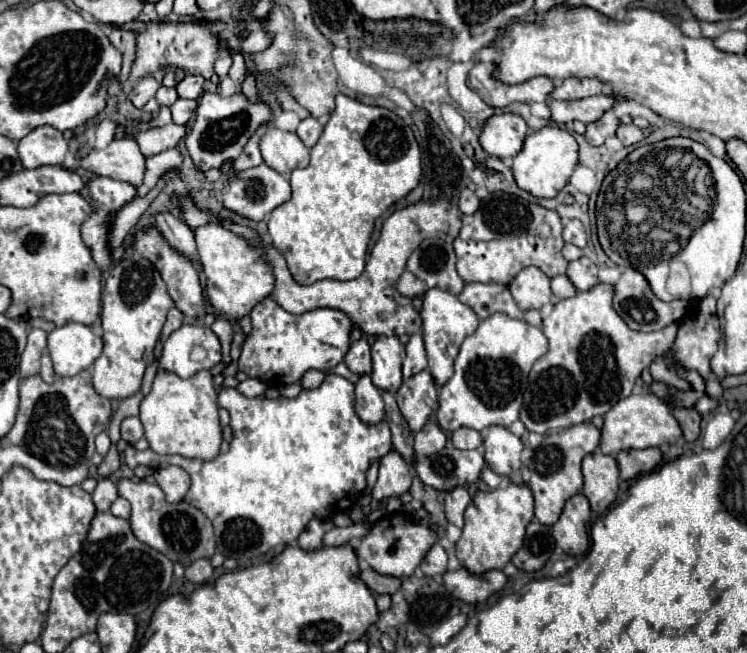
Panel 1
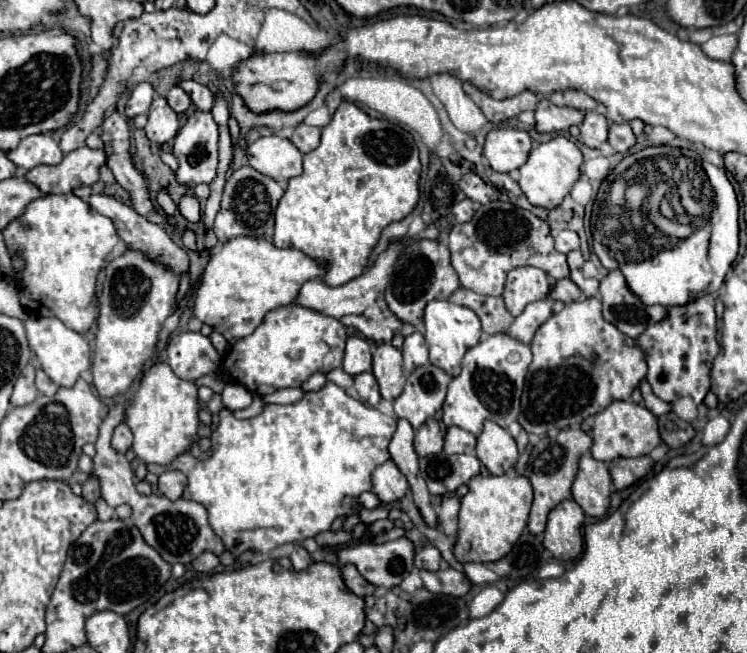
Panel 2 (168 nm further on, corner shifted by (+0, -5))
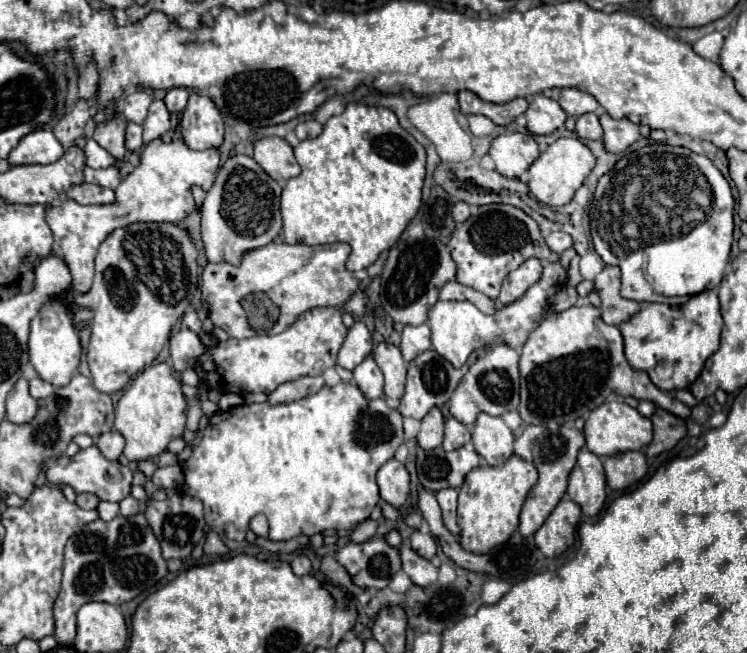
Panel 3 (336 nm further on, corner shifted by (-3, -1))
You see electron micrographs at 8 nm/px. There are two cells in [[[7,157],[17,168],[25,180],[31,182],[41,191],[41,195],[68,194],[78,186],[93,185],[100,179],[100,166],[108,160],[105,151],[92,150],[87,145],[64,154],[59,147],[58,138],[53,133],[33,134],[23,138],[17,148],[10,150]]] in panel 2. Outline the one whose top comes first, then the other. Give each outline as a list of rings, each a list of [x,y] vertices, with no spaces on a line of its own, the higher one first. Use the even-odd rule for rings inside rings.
[[[53,133],[27,136],[21,140],[17,148],[6,153],[19,172],[31,170],[40,164],[59,164],[64,155],[59,147],[58,138],[55,138]]]
[[[84,145],[77,150],[64,154],[63,160],[59,164],[40,164],[40,166],[31,168],[31,170],[21,172],[21,175],[33,186],[36,186],[41,191],[41,195],[68,194],[74,192],[78,186],[91,186],[97,183],[100,179],[100,166],[106,165],[107,160],[107,154],[102,149],[92,150]]]

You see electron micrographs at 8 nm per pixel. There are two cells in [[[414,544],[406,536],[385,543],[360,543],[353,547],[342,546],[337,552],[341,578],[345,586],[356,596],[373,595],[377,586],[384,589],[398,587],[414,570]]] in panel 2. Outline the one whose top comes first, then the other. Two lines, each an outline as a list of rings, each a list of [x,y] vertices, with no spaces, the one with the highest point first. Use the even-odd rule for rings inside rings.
[[[406,536],[385,543],[360,543],[353,547],[342,546],[337,552],[338,565],[353,564],[369,584],[390,589],[398,587],[405,577],[414,570],[414,544]]]
[[[353,564],[340,565],[339,571],[345,586],[356,596],[365,597],[374,594],[376,587],[369,584]]]

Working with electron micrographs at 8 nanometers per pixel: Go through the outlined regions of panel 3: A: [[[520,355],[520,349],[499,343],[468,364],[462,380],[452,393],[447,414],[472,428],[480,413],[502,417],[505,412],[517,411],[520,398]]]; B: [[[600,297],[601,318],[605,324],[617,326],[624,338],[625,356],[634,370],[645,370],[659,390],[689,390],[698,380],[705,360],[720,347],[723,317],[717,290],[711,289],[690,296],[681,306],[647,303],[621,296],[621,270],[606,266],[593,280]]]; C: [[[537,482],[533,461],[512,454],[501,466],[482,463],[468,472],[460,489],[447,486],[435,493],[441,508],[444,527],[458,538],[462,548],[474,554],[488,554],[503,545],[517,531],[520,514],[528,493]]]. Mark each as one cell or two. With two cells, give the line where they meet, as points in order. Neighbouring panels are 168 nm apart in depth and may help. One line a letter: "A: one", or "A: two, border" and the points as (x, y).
A: one
B: two, border (644, 304), (630, 319), (618, 326)
C: two, border (458, 490), (456, 496), (458, 537)

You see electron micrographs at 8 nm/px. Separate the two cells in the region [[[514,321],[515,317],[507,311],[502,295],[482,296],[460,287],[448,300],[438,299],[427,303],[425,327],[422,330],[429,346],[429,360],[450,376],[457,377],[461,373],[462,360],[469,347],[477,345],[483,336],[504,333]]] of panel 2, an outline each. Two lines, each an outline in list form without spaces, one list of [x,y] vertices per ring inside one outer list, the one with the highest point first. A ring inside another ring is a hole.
[[[460,287],[448,299],[453,304],[466,306],[477,314],[483,336],[498,332],[504,333],[515,321],[515,317],[507,311],[502,295],[482,296],[473,290]]]
[[[438,299],[427,303],[425,327],[422,330],[429,346],[429,360],[452,377],[457,377],[461,373],[462,360],[469,347],[477,345],[483,337],[481,322],[477,314],[466,306],[453,304],[449,299]]]

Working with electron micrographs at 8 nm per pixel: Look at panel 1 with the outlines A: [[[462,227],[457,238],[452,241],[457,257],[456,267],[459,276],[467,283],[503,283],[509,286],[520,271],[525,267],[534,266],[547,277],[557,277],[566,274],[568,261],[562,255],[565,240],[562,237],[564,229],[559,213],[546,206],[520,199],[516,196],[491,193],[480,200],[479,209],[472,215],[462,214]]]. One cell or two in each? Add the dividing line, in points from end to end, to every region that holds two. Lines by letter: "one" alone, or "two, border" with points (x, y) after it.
A: one

